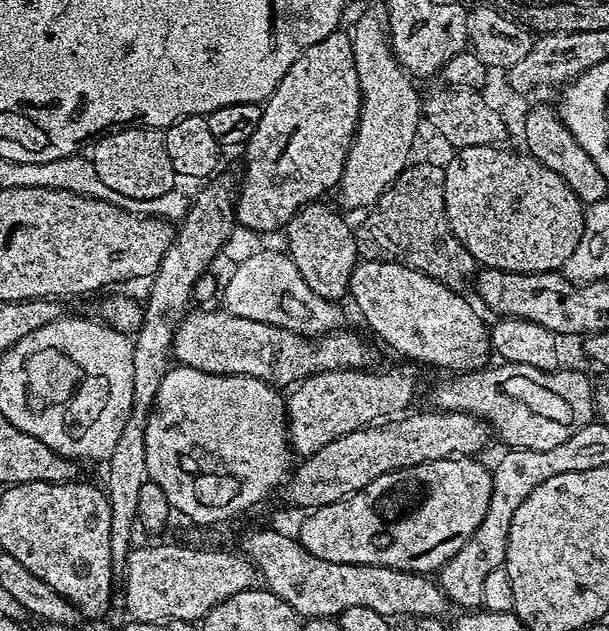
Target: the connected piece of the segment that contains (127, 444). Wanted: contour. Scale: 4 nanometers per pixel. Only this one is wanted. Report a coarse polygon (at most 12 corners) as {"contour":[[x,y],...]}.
{"contour":[[202,188],[150,279],[130,416],[106,463],[110,562],[121,576],[148,481],[145,426],[177,317],[236,219],[235,188]]}

